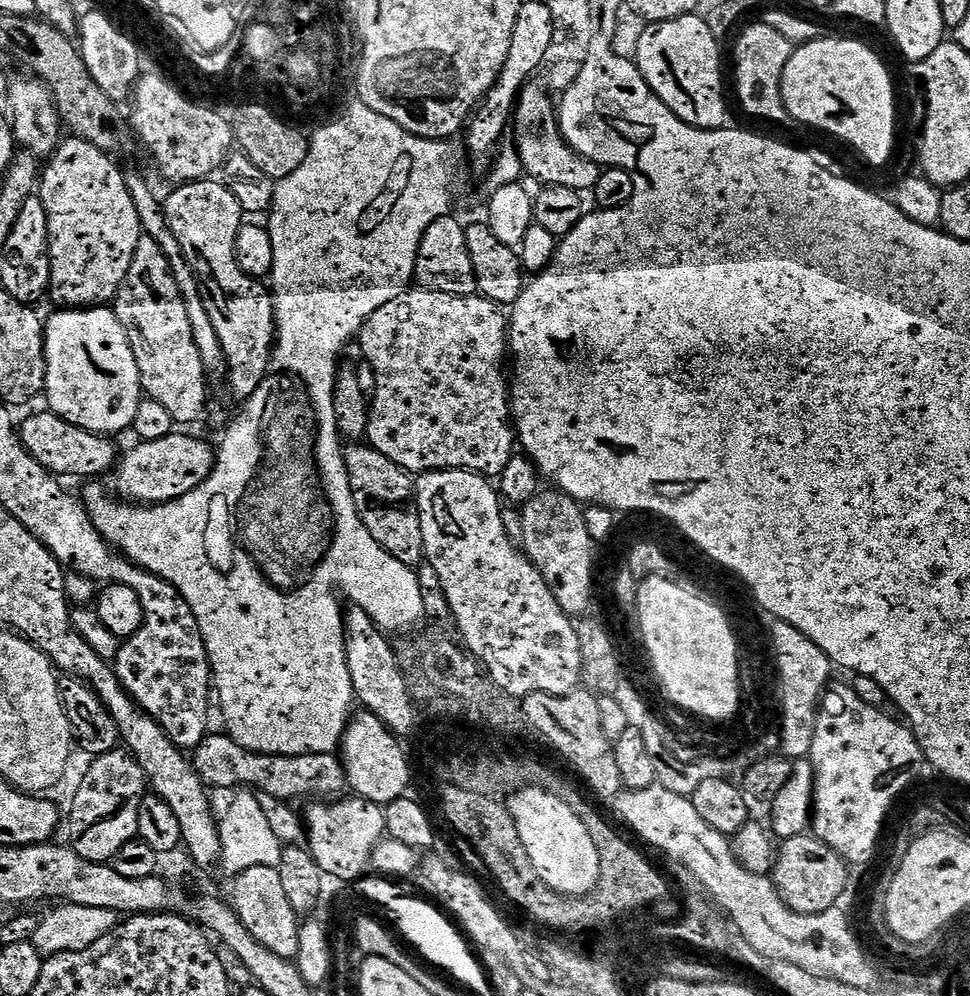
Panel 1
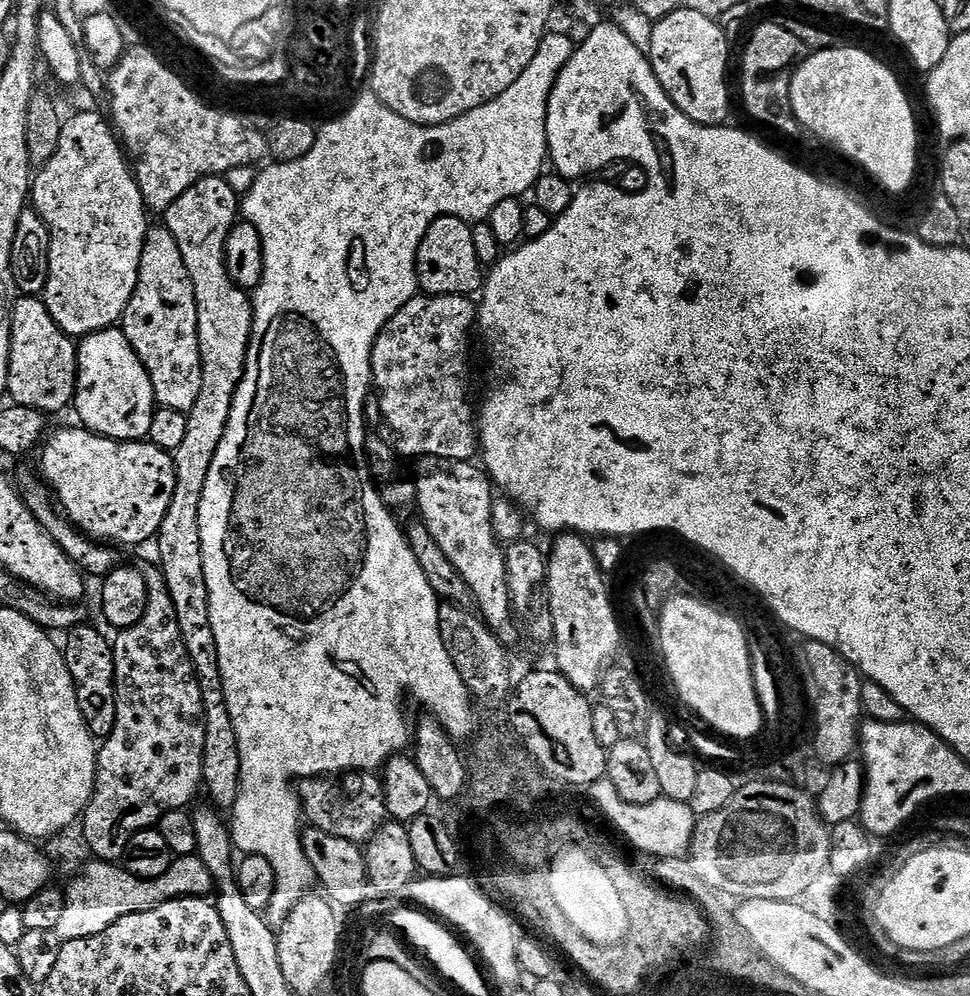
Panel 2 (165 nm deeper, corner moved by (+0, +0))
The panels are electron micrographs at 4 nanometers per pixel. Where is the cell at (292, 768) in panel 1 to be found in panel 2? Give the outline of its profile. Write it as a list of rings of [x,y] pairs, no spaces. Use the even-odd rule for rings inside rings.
[[[346,772],[330,776],[314,776],[310,780],[299,781],[298,795],[303,819],[311,827],[359,846],[367,845],[368,841],[384,827],[389,819],[384,782],[376,772]]]

